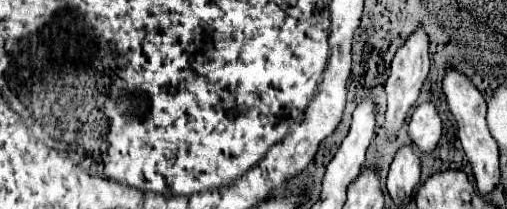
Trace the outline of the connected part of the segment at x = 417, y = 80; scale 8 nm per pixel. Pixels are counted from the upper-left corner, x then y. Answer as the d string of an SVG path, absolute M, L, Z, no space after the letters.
M419 29L407 39L407 43L401 49L397 49L397 53L393 57L393 63L391 63L391 75L385 83L387 97L389 97L389 105L387 105L387 111L385 111L387 139L393 139L397 135L397 131L401 129L401 125L405 123L405 117L417 101L421 85L427 79L427 73L429 73L429 37Z

